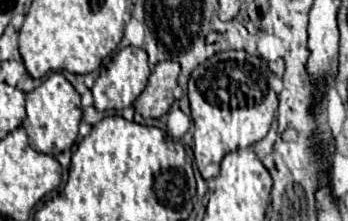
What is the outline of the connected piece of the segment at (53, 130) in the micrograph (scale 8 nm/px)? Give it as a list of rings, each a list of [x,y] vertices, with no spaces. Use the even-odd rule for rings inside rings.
[[[50,73],[44,83],[40,83],[36,89],[26,93],[25,100],[28,115],[22,126],[30,137],[32,149],[48,155],[58,155],[62,151],[68,151],[78,137],[78,125],[82,119],[80,95],[68,83],[68,79],[62,73]]]

